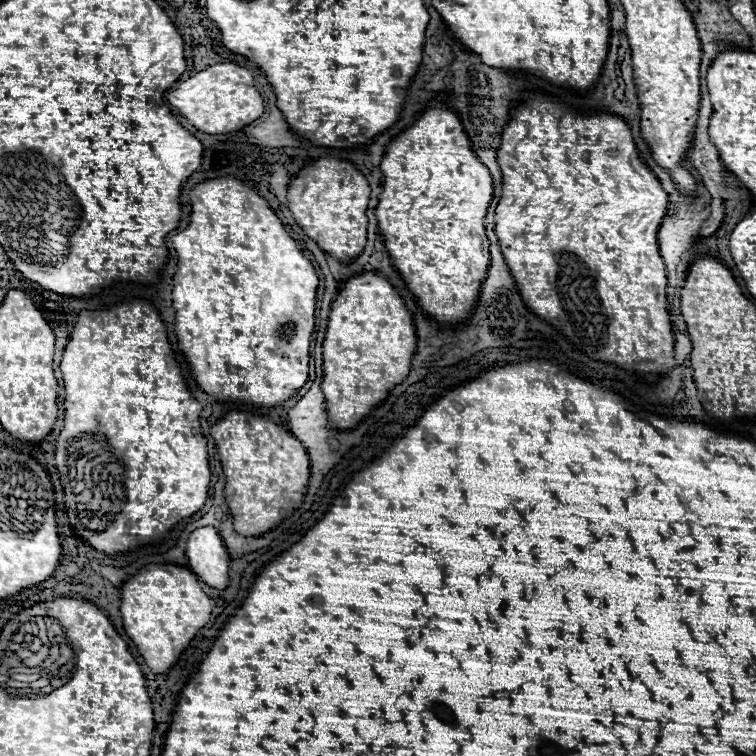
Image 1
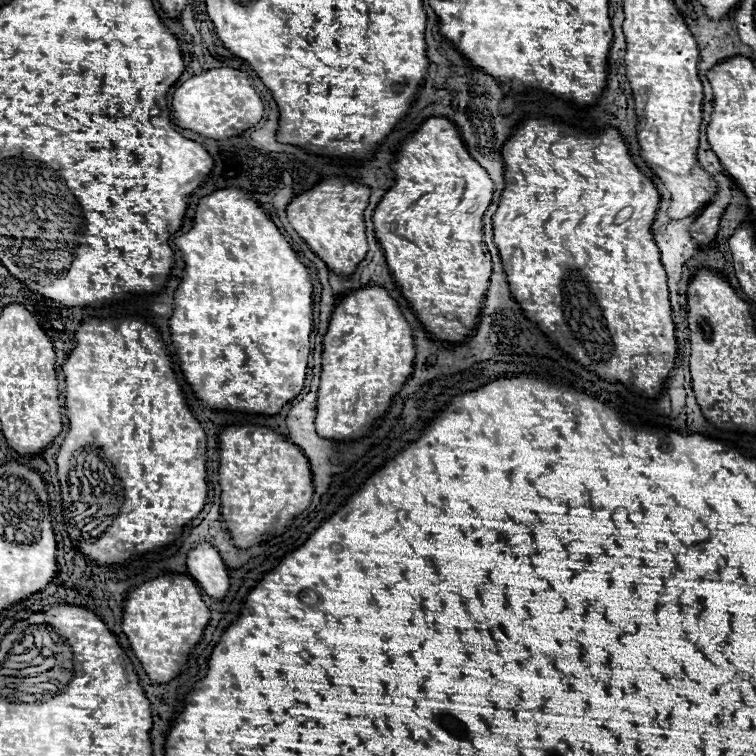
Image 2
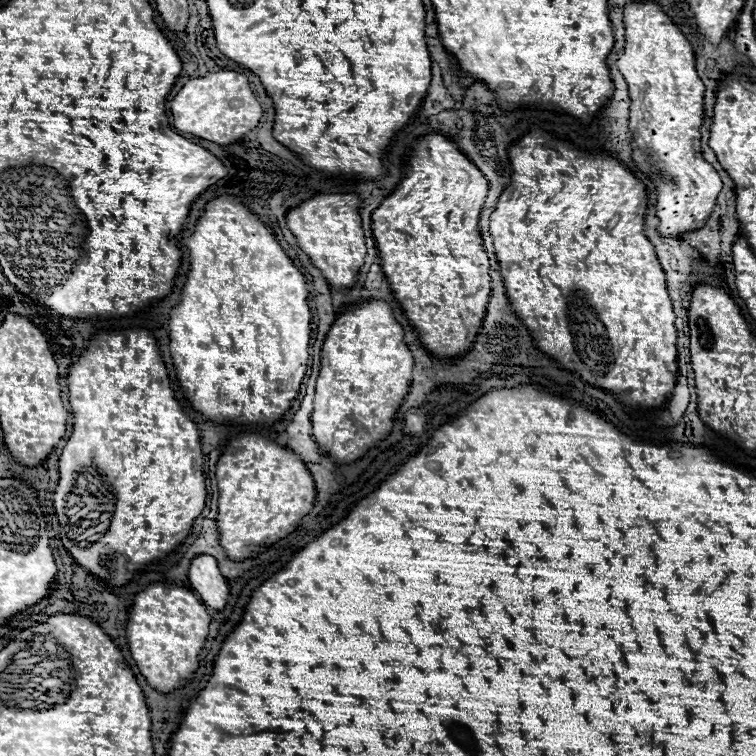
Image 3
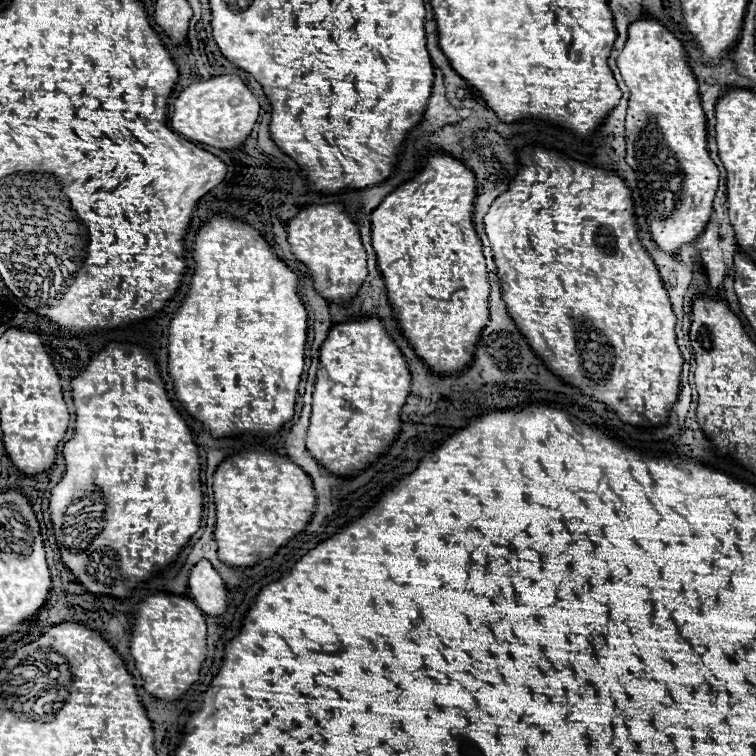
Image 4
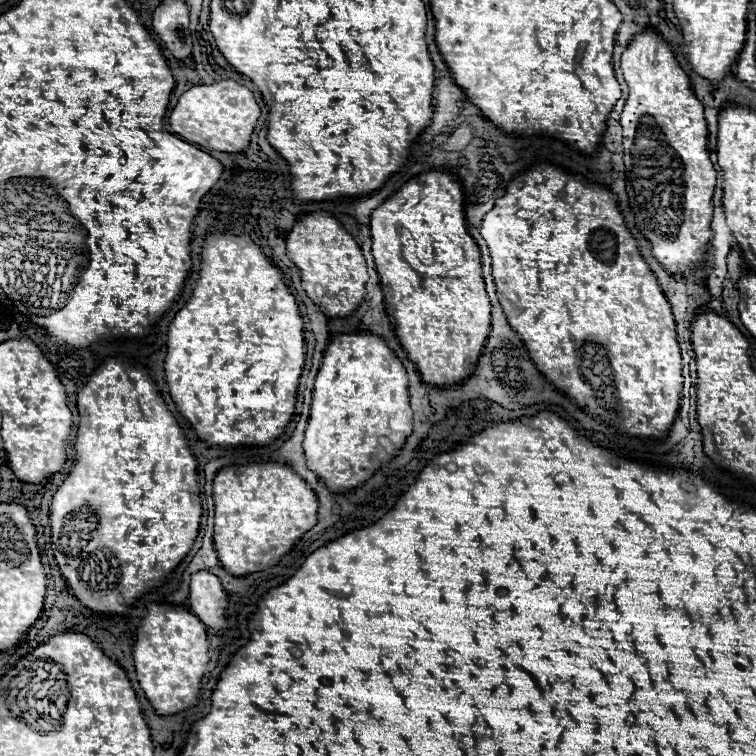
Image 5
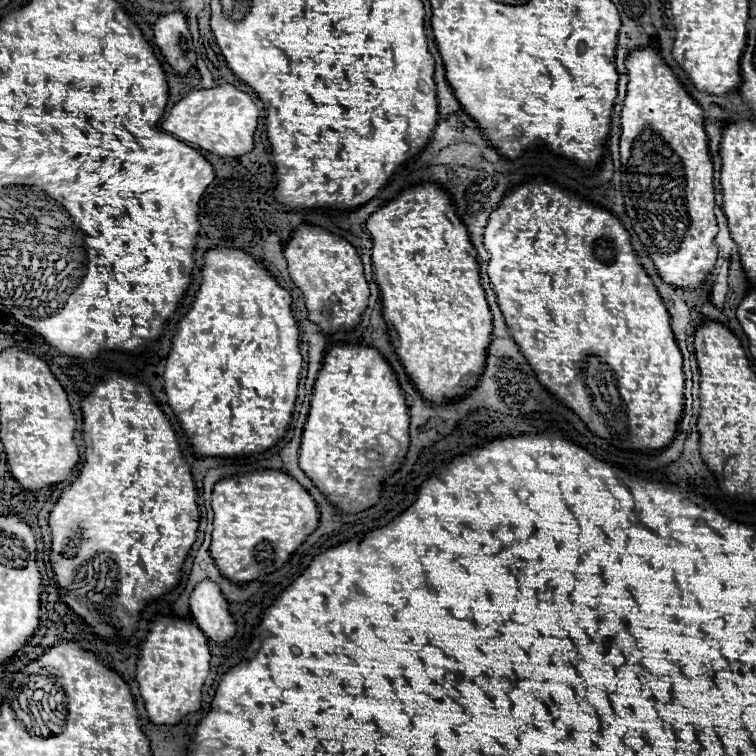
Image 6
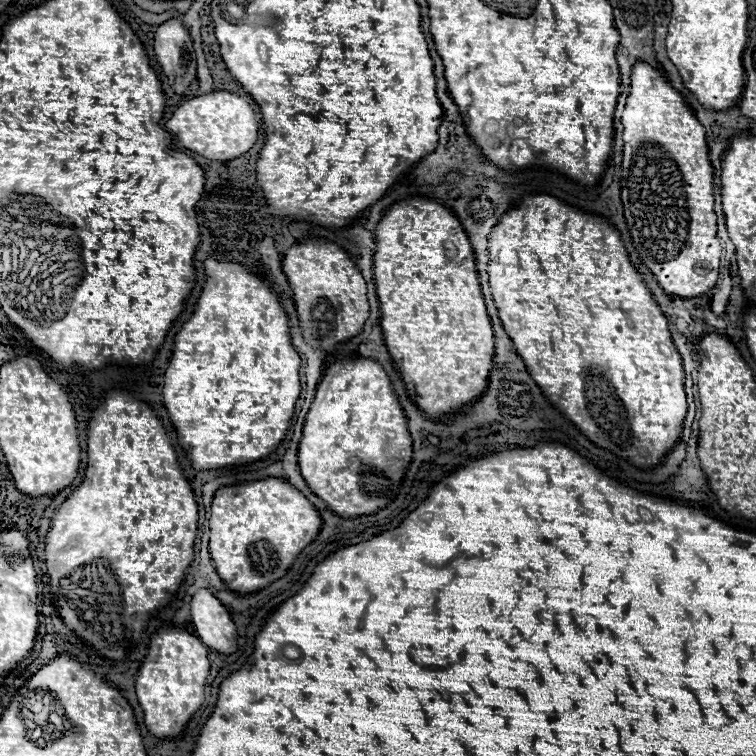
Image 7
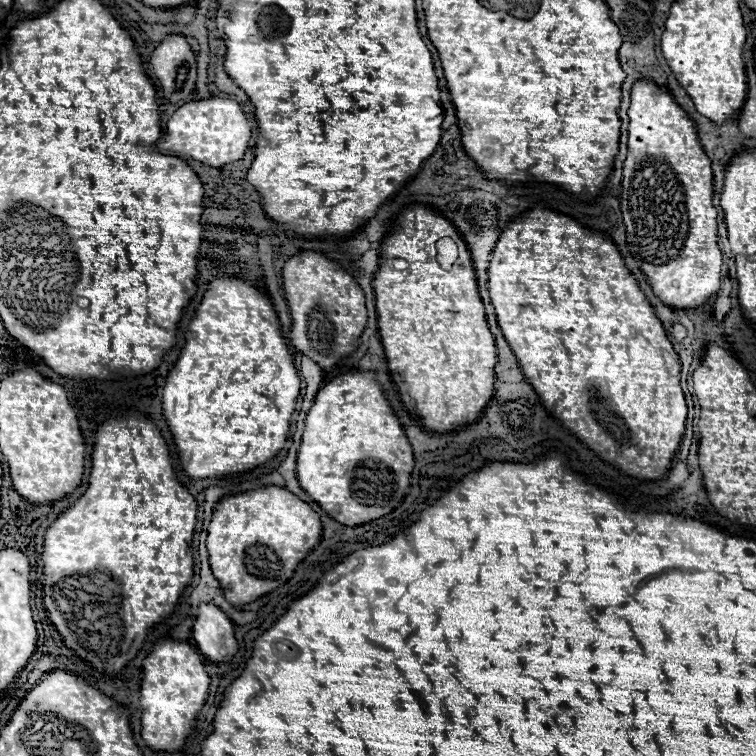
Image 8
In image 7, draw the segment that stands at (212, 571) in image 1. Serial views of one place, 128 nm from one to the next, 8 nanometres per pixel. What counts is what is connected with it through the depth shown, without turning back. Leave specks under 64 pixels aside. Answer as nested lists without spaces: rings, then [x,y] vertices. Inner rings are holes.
[[[208,588],[192,596],[192,628],[210,650],[222,654],[236,650],[236,626],[230,612]]]

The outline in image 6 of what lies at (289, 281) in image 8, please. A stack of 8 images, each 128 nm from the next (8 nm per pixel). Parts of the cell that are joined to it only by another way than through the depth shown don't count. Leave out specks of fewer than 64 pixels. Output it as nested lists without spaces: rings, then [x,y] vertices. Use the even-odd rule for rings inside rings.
[[[300,224],[292,234],[290,242],[286,244],[284,256],[294,284],[304,294],[308,318],[318,324],[324,334],[352,330],[360,322],[360,316],[368,306],[370,290],[364,278],[362,260],[348,240],[320,226]]]

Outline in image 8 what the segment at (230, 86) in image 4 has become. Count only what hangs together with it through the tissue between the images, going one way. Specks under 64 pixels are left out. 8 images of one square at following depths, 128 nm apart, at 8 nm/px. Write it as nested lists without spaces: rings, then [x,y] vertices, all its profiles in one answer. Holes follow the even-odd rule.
[[[208,98],[180,106],[168,120],[166,136],[158,142],[158,146],[162,150],[182,152],[194,160],[200,160],[202,164],[222,168],[244,156],[250,136],[252,128],[238,102],[228,98]]]

